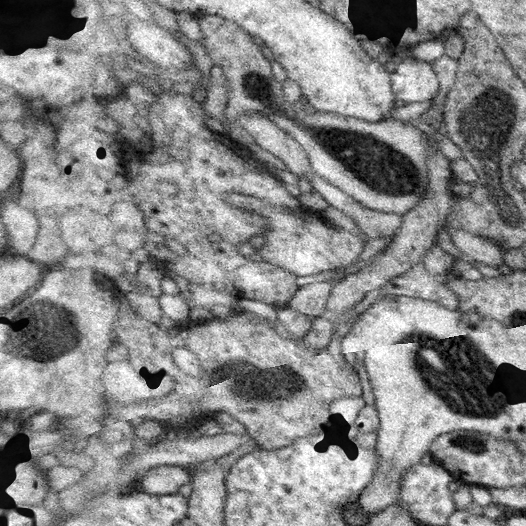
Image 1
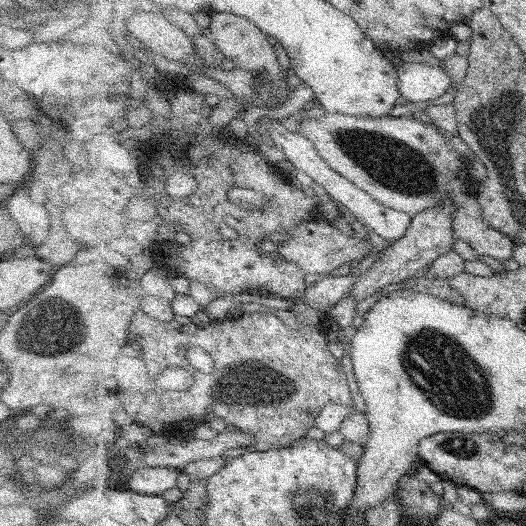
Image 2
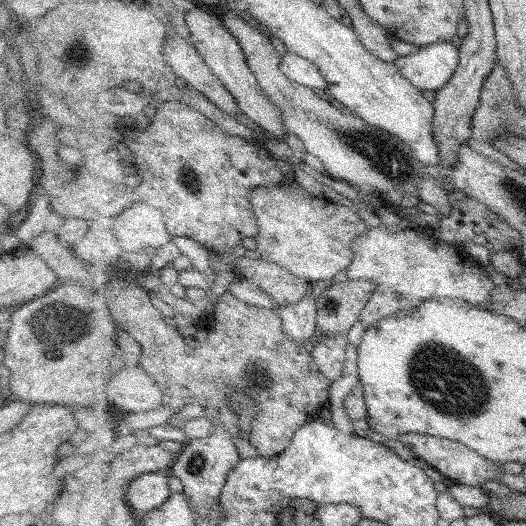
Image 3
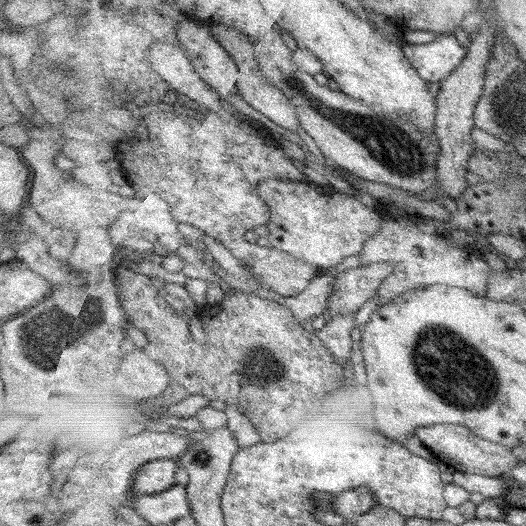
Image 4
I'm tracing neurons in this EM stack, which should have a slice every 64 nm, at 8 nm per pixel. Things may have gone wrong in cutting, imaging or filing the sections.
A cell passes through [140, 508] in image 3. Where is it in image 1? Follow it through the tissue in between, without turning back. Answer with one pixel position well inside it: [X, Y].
[163, 480]

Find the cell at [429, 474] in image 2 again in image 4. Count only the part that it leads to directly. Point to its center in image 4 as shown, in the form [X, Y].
[267, 505]

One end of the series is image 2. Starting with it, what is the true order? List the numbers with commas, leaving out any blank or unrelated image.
2, 1, 4, 3

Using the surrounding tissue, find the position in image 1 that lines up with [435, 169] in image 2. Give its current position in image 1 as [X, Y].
[423, 172]

